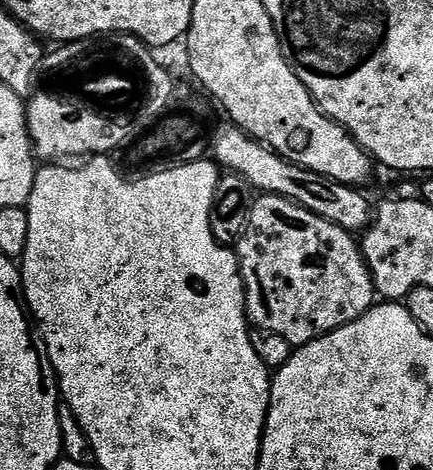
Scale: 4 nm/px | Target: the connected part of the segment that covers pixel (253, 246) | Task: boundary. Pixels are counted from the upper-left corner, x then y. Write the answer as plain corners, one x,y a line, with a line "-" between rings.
256,196
255,206
249,219
249,227
237,242
237,256
239,258
239,269
243,272
243,286
247,292
247,315
250,324
254,328
273,331
277,335
289,339
289,343
293,347
307,345
310,341
316,341
317,338
322,337
324,333
331,333
334,329
339,329
342,325
349,324
350,321
356,321
361,314
367,312
372,305
376,304
375,284
371,278
367,261
363,257
360,242
352,234
334,225
332,221
326,221
318,217
317,214
310,213
308,209
303,209
300,205
296,205
294,201
290,201
288,197

